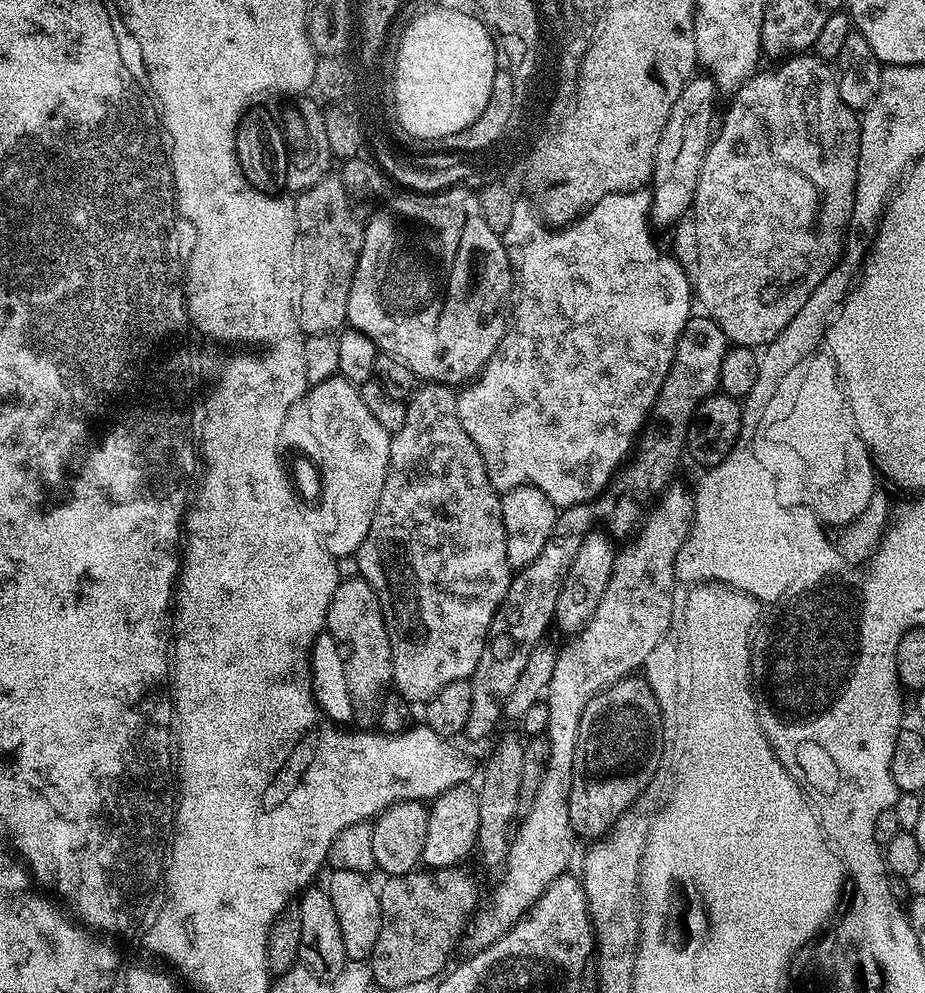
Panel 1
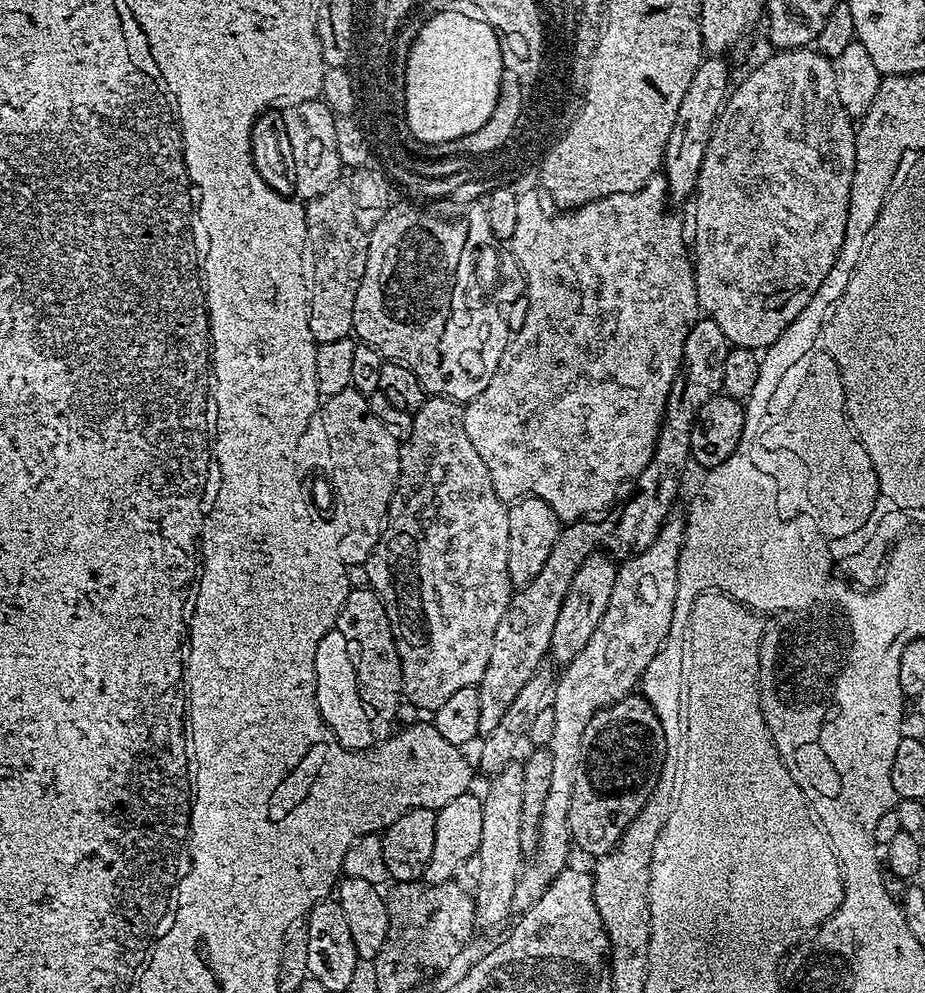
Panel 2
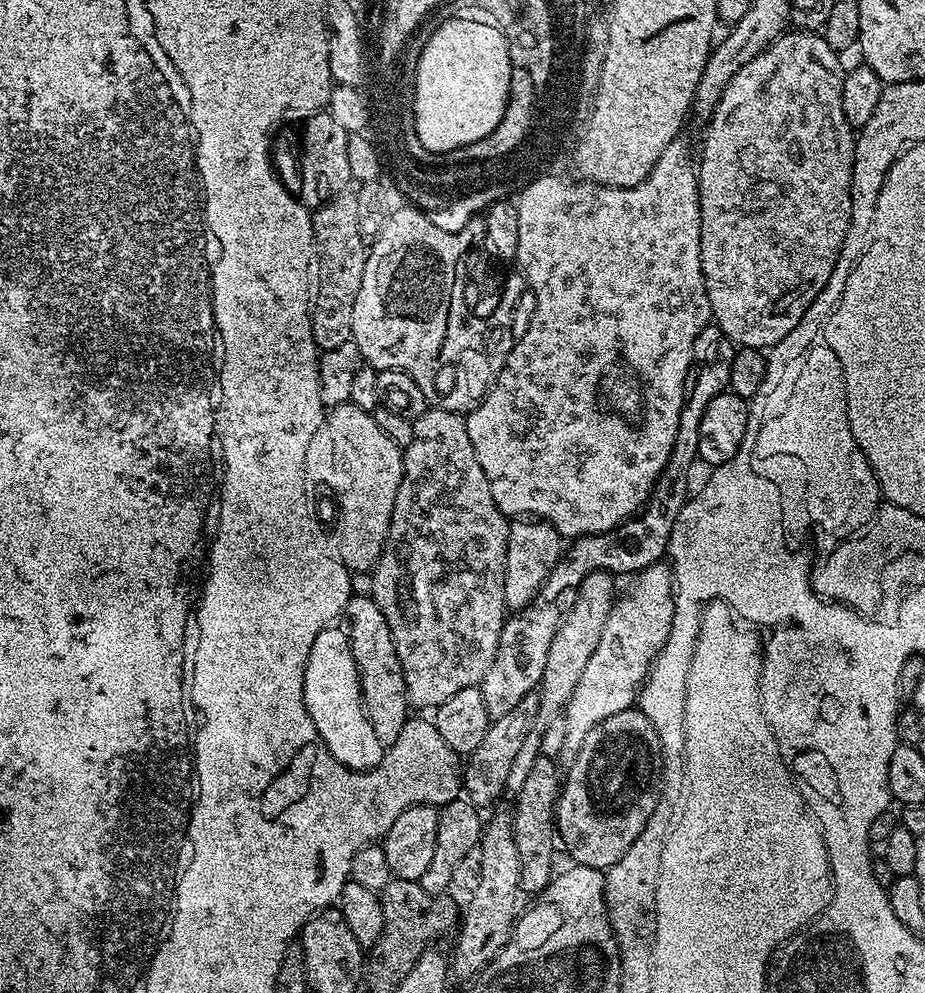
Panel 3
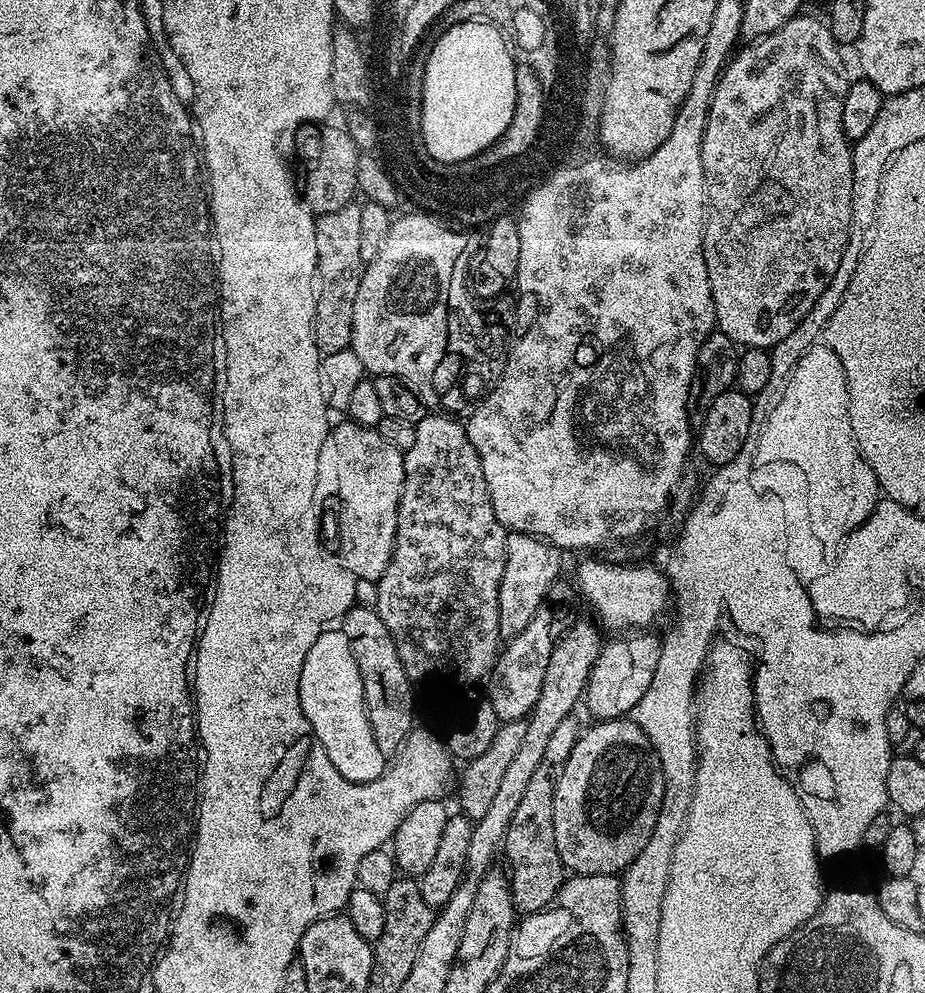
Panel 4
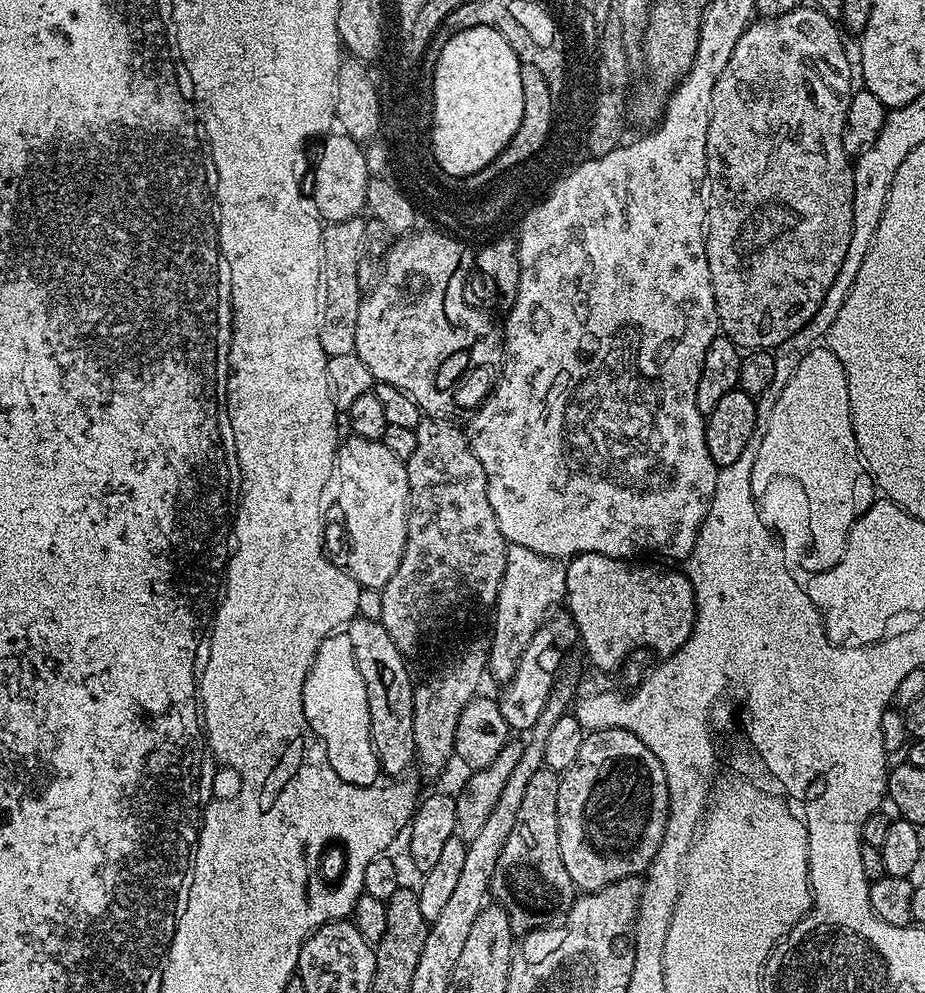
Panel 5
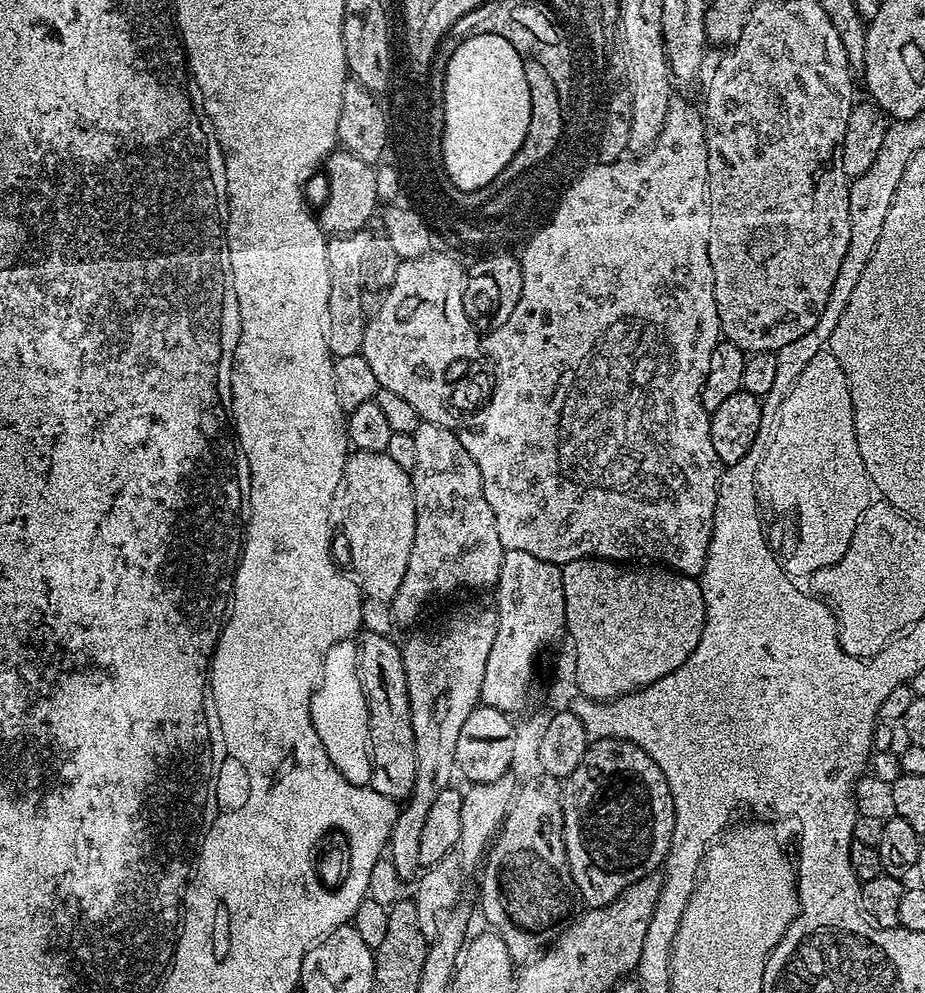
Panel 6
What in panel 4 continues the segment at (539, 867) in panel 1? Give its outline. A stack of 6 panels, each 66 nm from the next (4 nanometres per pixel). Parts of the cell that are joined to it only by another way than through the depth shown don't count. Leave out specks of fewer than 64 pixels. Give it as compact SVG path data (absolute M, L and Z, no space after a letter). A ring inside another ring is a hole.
M636 630L631 634L620 634L612 641L605 643L601 647L598 658L592 667L592 673L588 679L586 689L586 704L588 700L588 708L600 720L610 720L613 718L624 718L631 713L634 706L638 706L638 698L642 698L642 694L646 694L646 690L650 687L650 682L654 682L654 670L658 670L658 658L660 657L660 649L662 647L661 637L658 635L651 636L651 631Z

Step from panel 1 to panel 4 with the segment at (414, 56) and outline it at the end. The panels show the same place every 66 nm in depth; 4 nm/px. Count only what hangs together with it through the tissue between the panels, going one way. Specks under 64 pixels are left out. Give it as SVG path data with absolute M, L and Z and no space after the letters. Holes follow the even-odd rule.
M462 20L459 24L445 28L443 34L433 39L430 45L432 45L432 49L427 49L424 61L425 76L424 87L421 90L421 125L428 130L428 134L444 134L444 144L448 144L454 152L464 152L464 150L473 152L474 146L495 144L500 139L500 135L510 126L516 109L515 76L518 64L508 41L504 39L503 32L495 24L482 20Z

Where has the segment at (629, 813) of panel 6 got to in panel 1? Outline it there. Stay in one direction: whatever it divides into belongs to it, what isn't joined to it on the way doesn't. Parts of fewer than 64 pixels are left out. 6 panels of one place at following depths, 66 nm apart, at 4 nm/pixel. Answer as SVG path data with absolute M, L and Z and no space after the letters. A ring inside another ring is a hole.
M643 675L624 676L590 698L578 726L568 803L573 833L577 837L607 836L654 778L662 752L663 718L658 698Z

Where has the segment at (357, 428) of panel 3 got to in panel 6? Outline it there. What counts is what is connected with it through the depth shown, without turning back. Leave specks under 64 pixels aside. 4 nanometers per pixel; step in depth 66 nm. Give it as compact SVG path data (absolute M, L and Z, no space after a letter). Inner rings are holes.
M353 451L342 464L342 500L344 496L344 536L348 539L348 556L352 559L352 568L358 588L369 600L387 600L398 594L402 578L406 575L406 565L410 562L410 550L414 546L416 529L416 507L414 490L409 472L394 463L387 452Z

